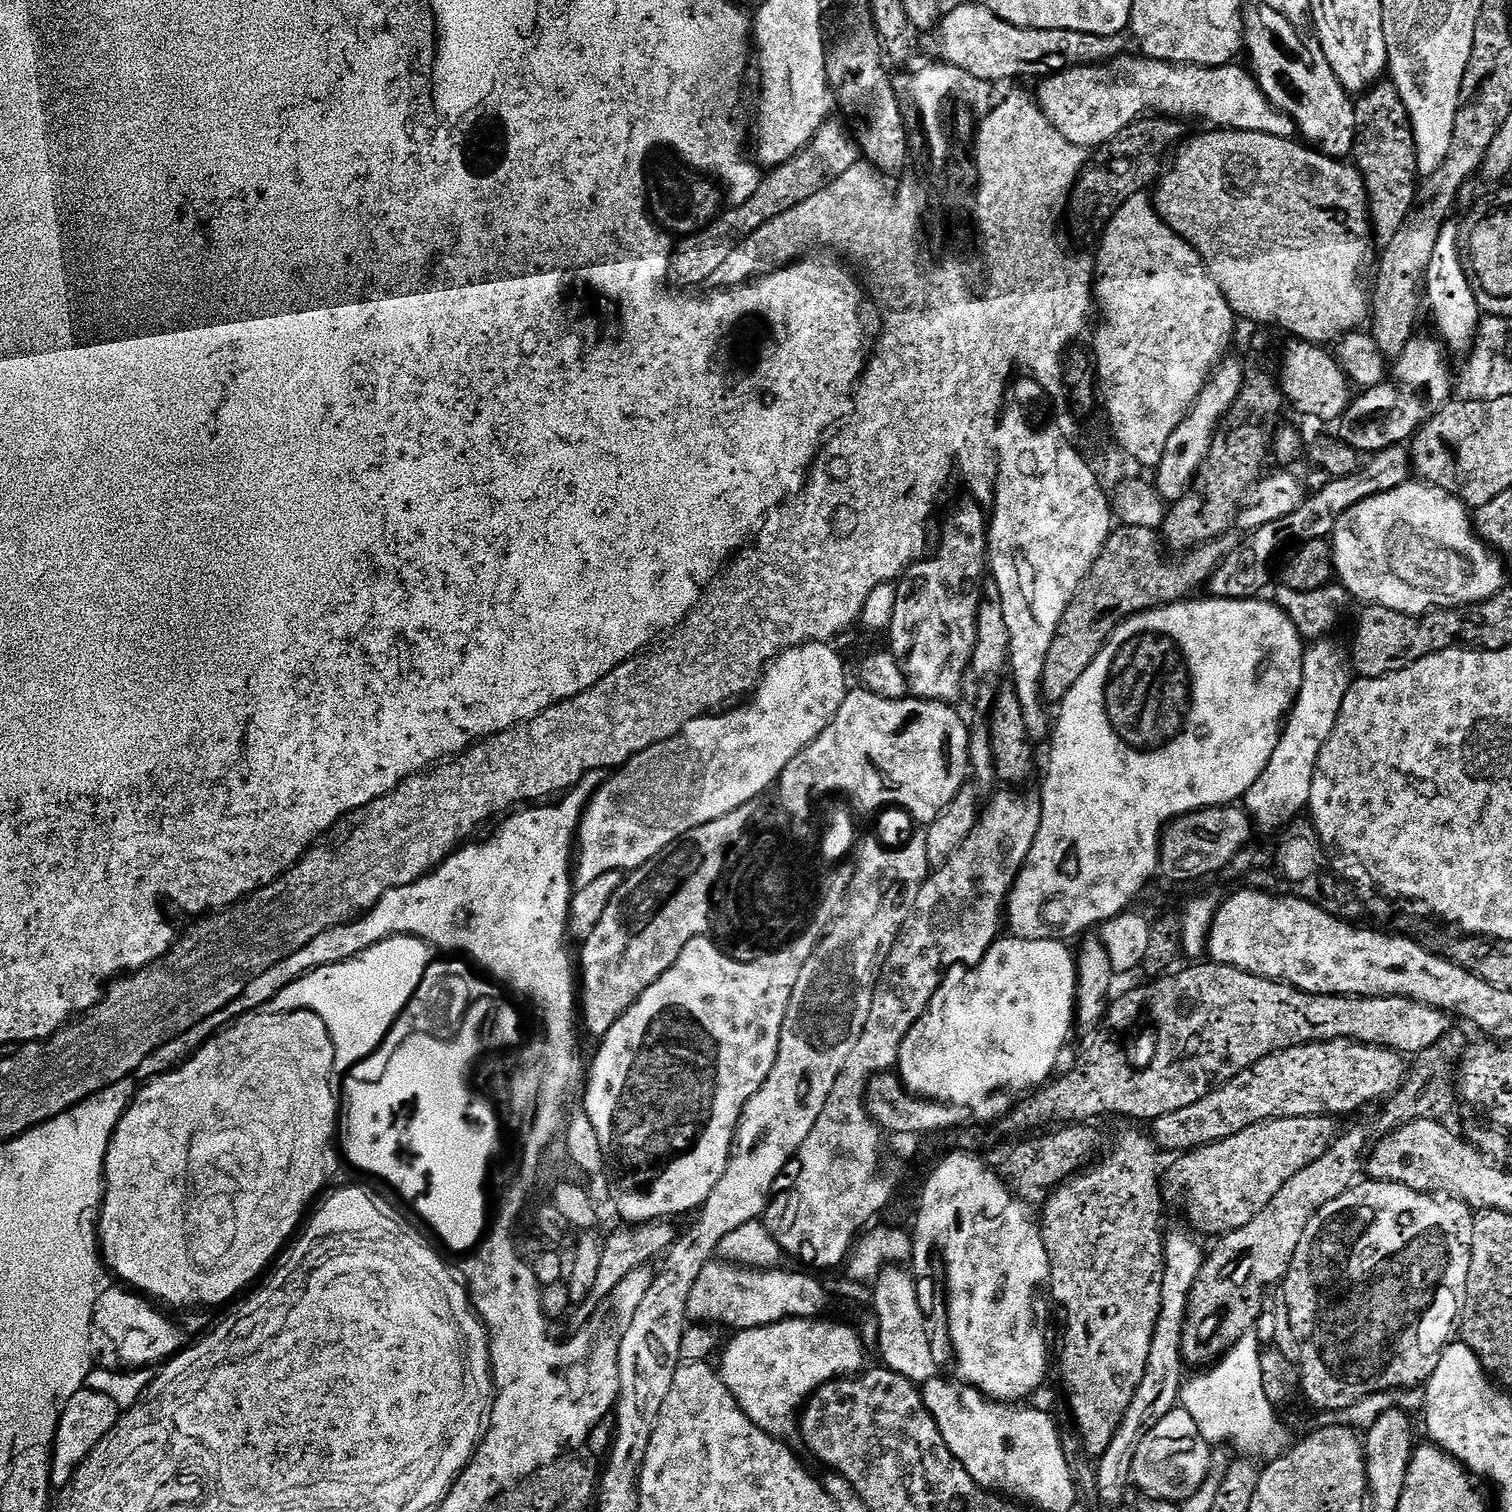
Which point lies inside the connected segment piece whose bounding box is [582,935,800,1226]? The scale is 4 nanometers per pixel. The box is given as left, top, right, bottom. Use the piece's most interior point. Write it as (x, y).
(669, 1084)

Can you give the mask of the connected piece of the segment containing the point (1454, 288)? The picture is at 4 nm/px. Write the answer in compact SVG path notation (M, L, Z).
M1448 234L1441 235L1437 245L1435 246L1435 251L1433 253L1433 258L1431 264L1428 268L1427 276L1424 280L1425 285L1428 284L1428 300L1426 296L1426 302L1428 302L1432 308L1434 314L1434 320L1436 326L1441 334L1439 337L1441 341L1449 348L1449 346L1454 350L1465 351L1472 343L1475 338L1475 332L1477 326L1482 317L1480 311L1480 305L1476 300L1475 287L1469 278L1465 263L1462 264L1460 258L1460 252L1452 237Z

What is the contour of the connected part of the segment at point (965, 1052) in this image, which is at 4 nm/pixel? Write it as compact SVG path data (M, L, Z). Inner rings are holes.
M1017 938L997 939L995 944L989 948L987 955L979 965L971 970L965 971L965 976L943 977L942 983L934 993L934 998L927 1001L928 1013L924 1016L921 1024L916 1024L907 1029L900 1045L900 1058L898 1061L898 1076L903 1081L904 1087L912 1095L928 1101L936 1101L938 1104L951 1106L971 1106L979 1100L987 1101L989 1098L1003 1093L1004 1088L1013 1088L1020 1092L1023 1088L1039 1089L1049 1083L1051 1072L1055 1070L1056 1063L1060 1060L1060 1051L1068 1040L1068 1035L1074 1032L1074 1013L1076 1011L1076 990L1077 990L1077 957L1073 949L1068 949L1067 943L1059 940L1022 940Z

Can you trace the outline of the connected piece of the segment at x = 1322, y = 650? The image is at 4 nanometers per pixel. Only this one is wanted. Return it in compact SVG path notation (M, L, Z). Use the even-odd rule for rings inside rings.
M1321 638L1307 645L1304 653L1304 681L1300 695L1296 697L1282 728L1280 742L1266 770L1258 782L1248 791L1246 811L1255 827L1280 828L1293 823L1308 808L1312 775L1316 773L1316 762L1320 749L1336 727L1340 705L1350 687L1350 656L1343 652L1332 638Z

